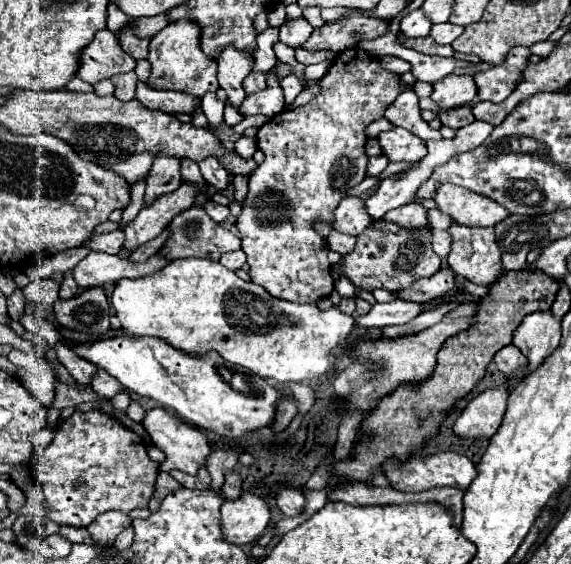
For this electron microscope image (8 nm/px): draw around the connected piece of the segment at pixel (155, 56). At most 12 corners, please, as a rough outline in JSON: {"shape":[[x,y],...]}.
{"shape":[[191,18],[151,40],[155,88],[201,98],[219,90],[217,62]]}

